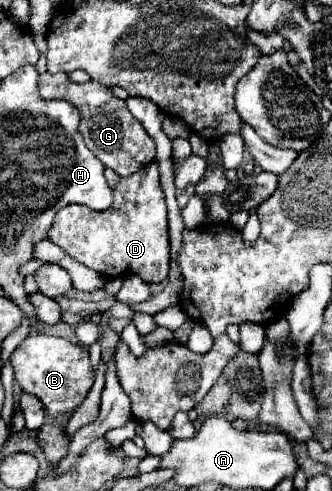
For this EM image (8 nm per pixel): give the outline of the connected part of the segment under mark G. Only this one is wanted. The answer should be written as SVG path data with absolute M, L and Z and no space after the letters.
M44 73L38 79L38 89L42 99L66 99L78 107L82 115L80 133L84 135L84 143L104 163L104 167L110 167L118 175L126 177L138 171L140 167L144 167L146 163L154 161L154 155L156 155L154 139L144 131L140 121L136 121L130 115L130 111L126 109L126 103L114 97L108 87L100 85L98 81L76 85L64 73L56 73L56 75Z

